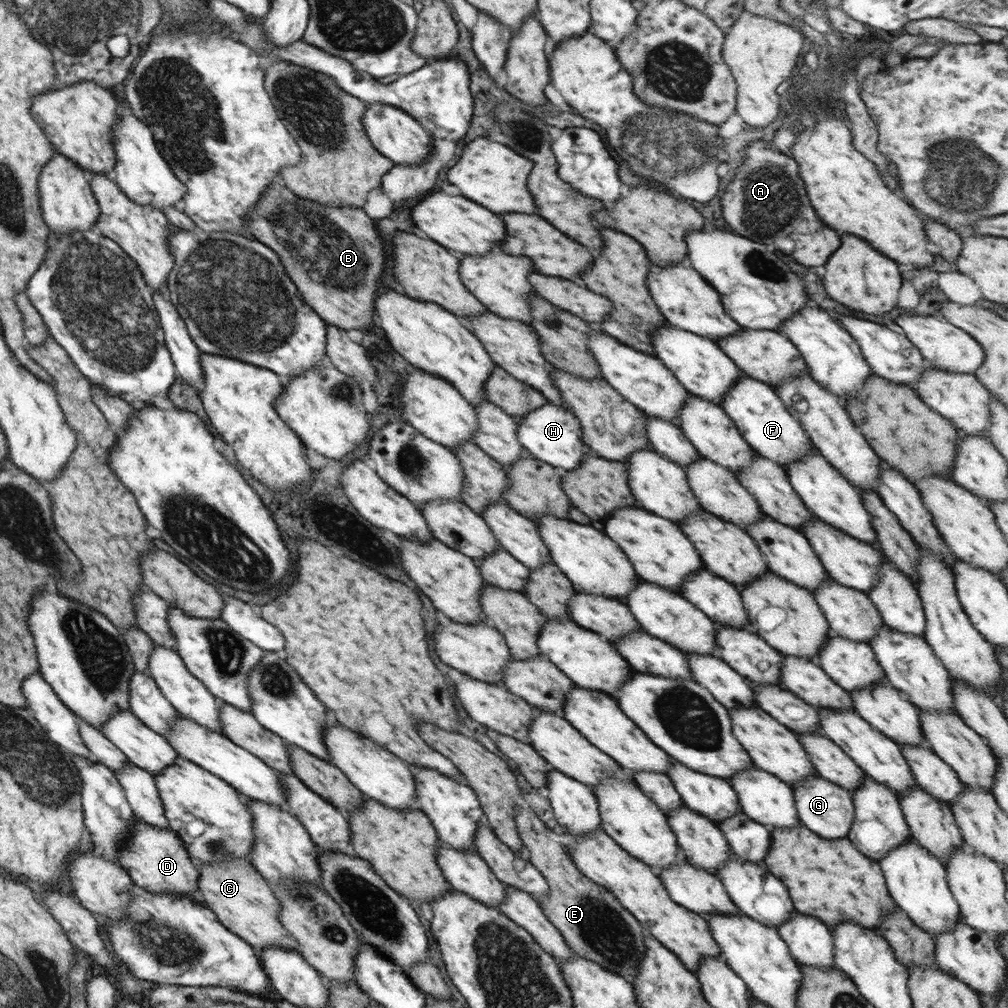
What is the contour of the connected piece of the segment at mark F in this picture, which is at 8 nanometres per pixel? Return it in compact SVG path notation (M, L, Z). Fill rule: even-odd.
M743 374L734 388L726 394L721 408L732 419L742 439L772 462L786 466L816 450L798 419L786 410L775 390L764 382L758 382Z

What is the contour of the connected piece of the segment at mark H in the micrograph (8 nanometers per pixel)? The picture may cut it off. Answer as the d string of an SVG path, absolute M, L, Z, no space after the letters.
M540 406L538 410L526 413L516 418L518 422L518 443L527 449L534 459L547 462L559 471L572 470L582 460L583 454L589 451L588 446L582 441L582 427L578 419L565 408L560 406Z

